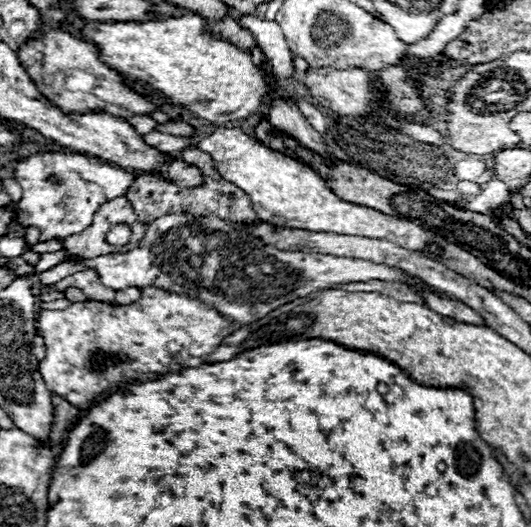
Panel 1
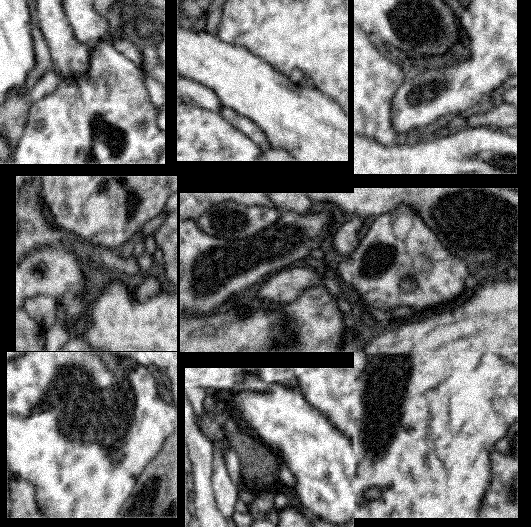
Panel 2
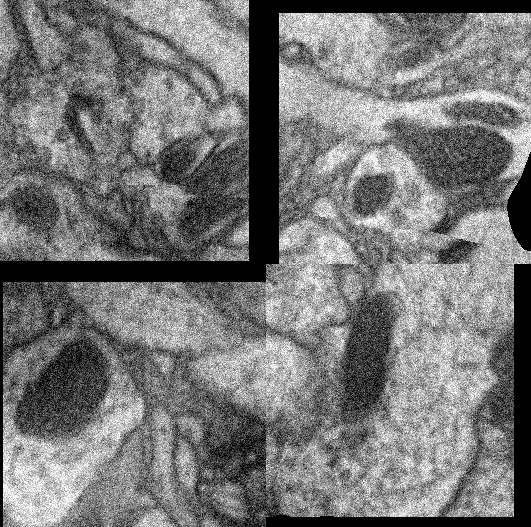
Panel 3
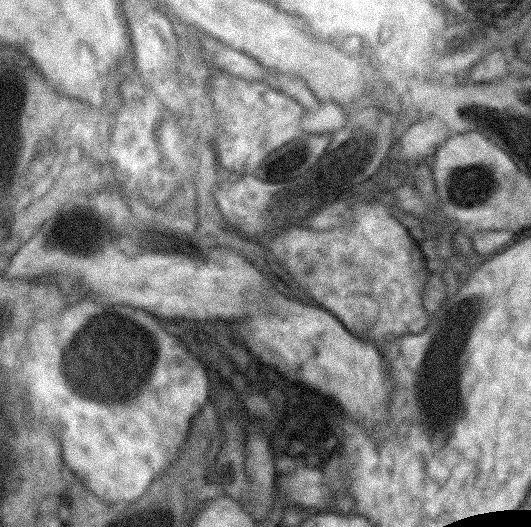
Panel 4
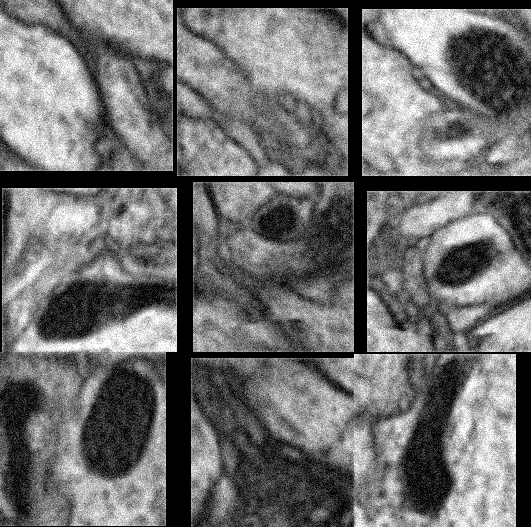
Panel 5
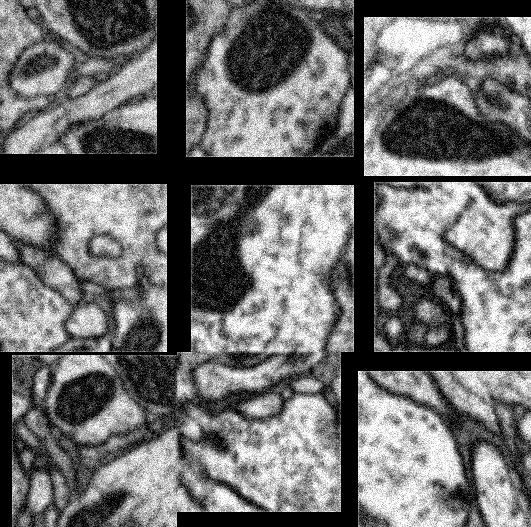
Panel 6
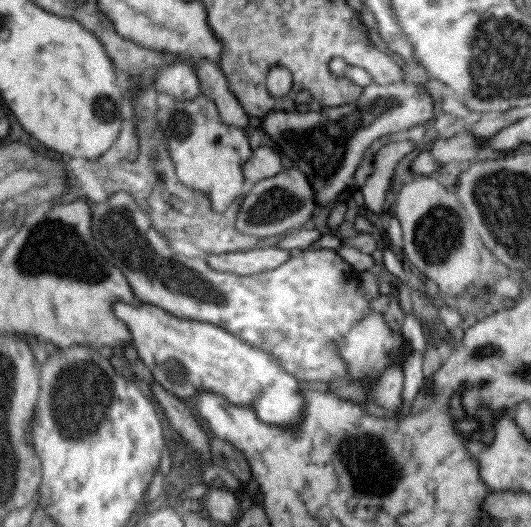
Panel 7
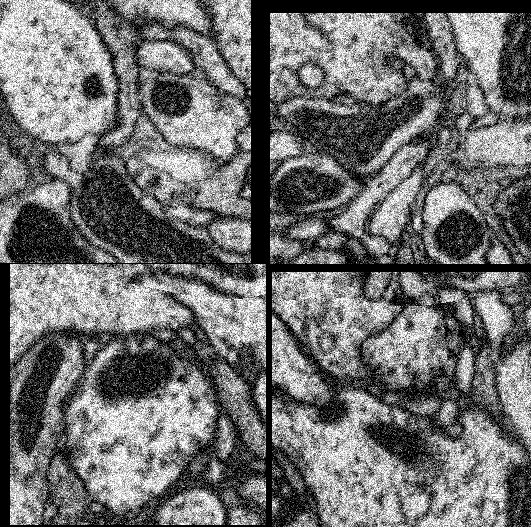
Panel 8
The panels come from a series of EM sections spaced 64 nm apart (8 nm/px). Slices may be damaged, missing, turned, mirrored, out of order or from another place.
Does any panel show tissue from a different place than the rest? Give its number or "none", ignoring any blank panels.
1

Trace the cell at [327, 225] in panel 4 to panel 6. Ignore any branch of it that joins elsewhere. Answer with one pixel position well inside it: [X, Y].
[260, 407]

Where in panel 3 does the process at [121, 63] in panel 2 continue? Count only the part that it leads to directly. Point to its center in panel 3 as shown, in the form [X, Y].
[75, 119]

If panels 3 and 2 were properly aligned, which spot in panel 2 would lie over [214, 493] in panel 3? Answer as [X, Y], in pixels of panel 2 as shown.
[248, 526]

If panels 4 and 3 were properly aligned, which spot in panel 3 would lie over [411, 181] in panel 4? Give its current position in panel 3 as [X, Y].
[327, 194]

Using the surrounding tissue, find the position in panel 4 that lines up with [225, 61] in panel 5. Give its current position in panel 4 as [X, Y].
[278, 17]

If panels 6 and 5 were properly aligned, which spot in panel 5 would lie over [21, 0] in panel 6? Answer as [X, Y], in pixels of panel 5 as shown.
[408, 69]

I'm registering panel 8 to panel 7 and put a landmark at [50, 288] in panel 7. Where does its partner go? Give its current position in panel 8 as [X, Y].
[68, 280]

